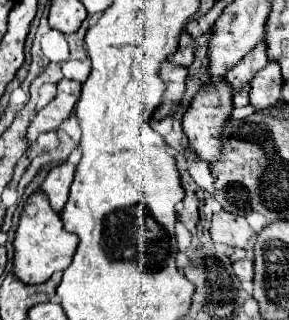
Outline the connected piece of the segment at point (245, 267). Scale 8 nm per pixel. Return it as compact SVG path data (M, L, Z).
M240 260L240 262L234 262L232 268L234 268L236 278L242 280L242 282L252 280L252 276L254 276L254 272L252 272L252 260Z

